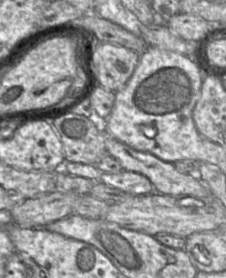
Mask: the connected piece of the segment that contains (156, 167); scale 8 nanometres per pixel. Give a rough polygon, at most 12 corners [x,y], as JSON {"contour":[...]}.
{"contour":[[105,134],[122,170],[147,177],[154,192],[210,197],[207,185],[173,163]]}

